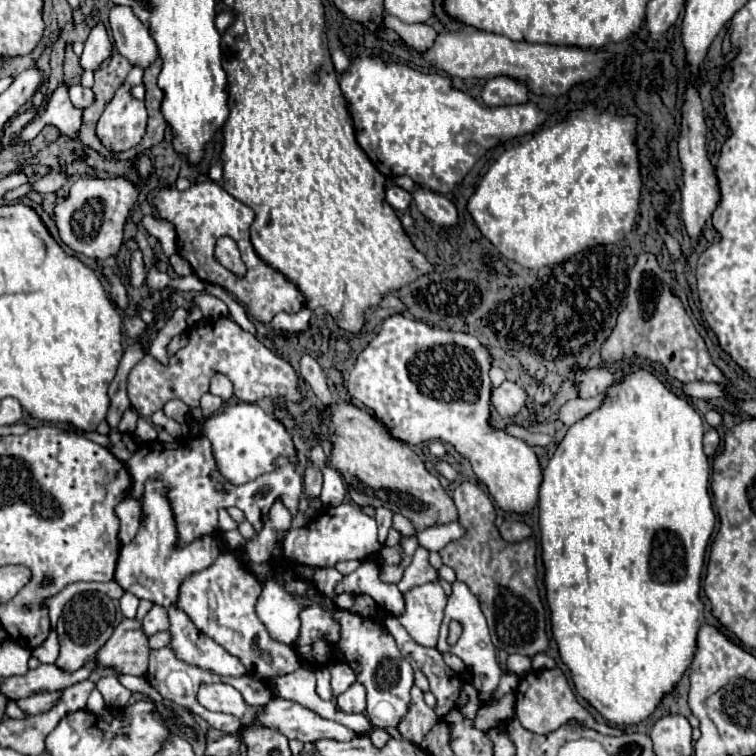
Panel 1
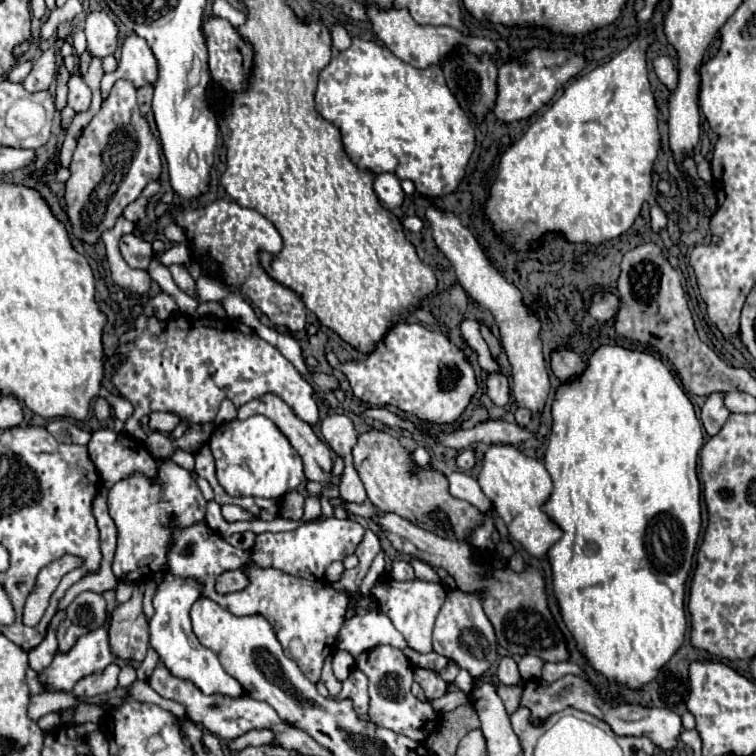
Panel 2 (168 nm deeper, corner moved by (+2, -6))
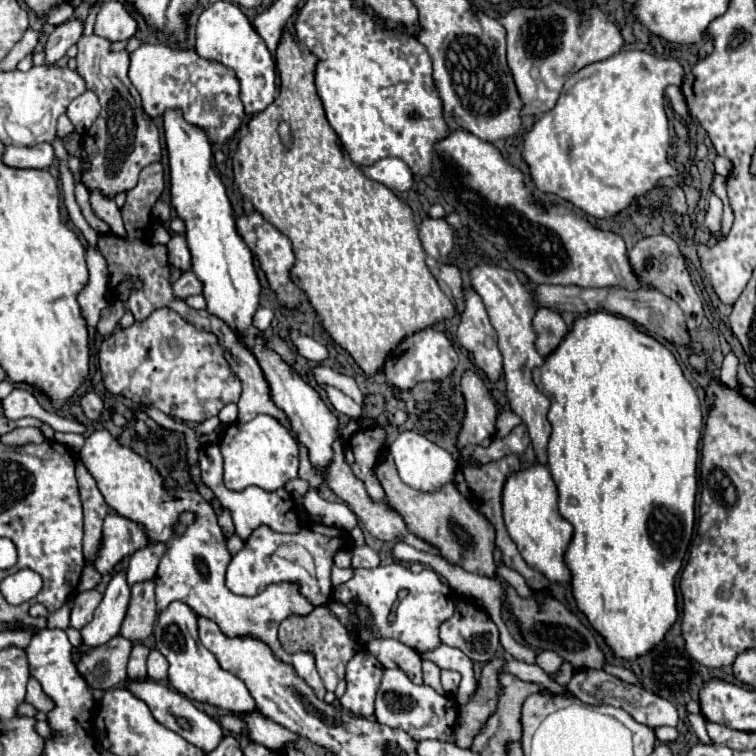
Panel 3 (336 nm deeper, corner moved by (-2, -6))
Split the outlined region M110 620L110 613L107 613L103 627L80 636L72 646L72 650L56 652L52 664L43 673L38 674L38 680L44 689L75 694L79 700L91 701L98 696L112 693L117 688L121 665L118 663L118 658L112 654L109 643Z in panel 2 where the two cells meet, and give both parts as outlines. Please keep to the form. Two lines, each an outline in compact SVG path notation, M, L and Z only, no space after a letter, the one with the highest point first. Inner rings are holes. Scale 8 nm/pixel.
M107 613L107 620L103 623L103 627L88 631L88 634L84 634L76 640L72 650L56 652L56 656L52 661L52 664L48 666L43 673L38 674L38 680L40 684L44 686L47 691L54 692L72 692L75 683L85 677L85 675L91 675L92 673L101 672L110 665L112 662L118 662L118 658L112 654L112 649L109 643L109 622L111 620L110 613Z
M112 662L103 671L85 675L84 678L79 679L70 693L75 694L79 700L85 701L112 693L118 686L120 670L120 663Z

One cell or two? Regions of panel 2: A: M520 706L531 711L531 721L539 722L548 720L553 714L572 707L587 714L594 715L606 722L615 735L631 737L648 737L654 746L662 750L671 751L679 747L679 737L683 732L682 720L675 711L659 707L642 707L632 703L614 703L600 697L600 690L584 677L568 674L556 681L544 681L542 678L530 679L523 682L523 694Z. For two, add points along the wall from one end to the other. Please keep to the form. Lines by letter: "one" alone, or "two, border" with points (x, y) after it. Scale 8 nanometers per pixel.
A: one

